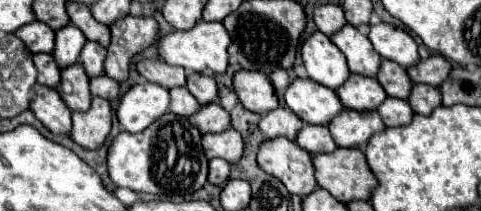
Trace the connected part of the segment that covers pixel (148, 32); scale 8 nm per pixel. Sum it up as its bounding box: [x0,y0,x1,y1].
[104,16,158,82]

